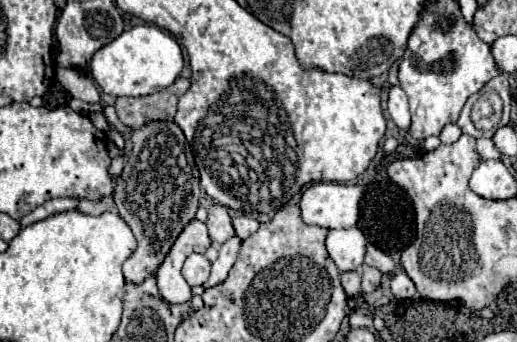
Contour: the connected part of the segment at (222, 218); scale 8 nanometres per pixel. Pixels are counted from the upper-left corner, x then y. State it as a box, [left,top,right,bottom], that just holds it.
[208,204,236,244]

